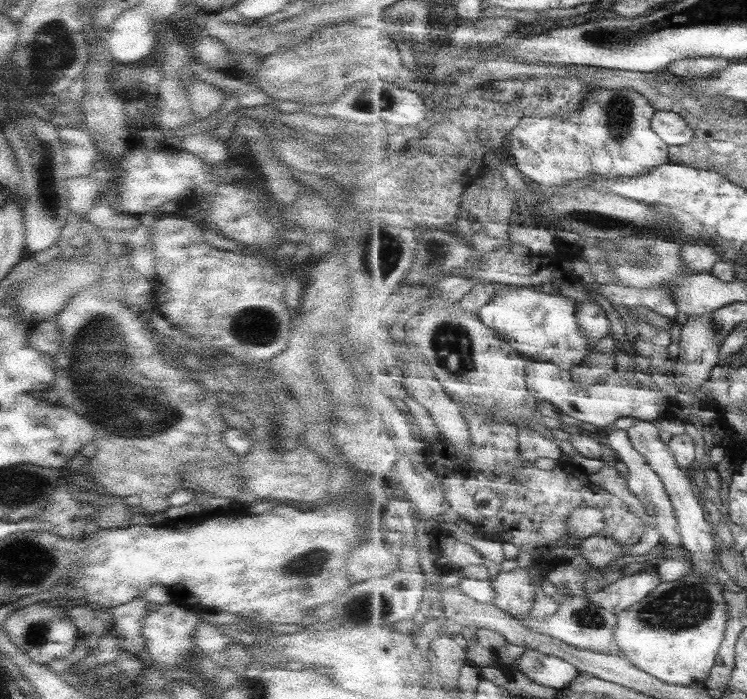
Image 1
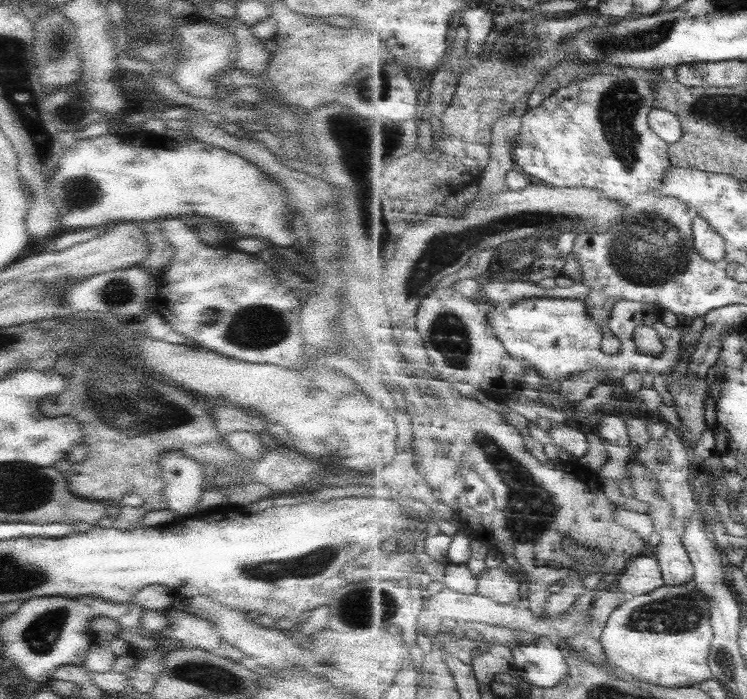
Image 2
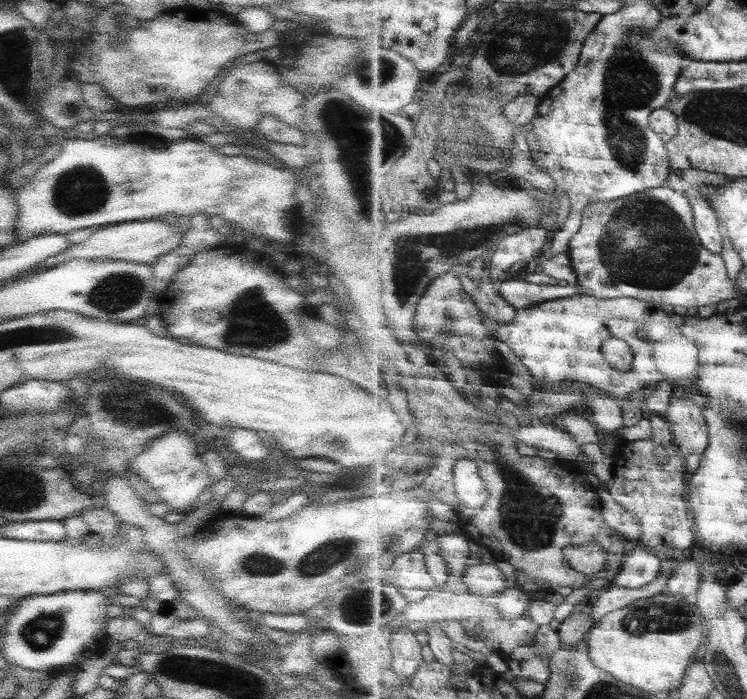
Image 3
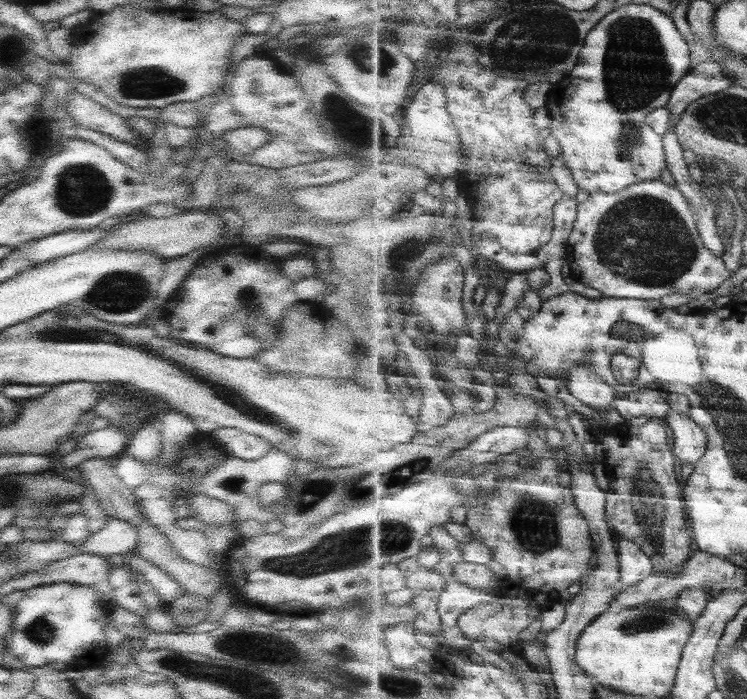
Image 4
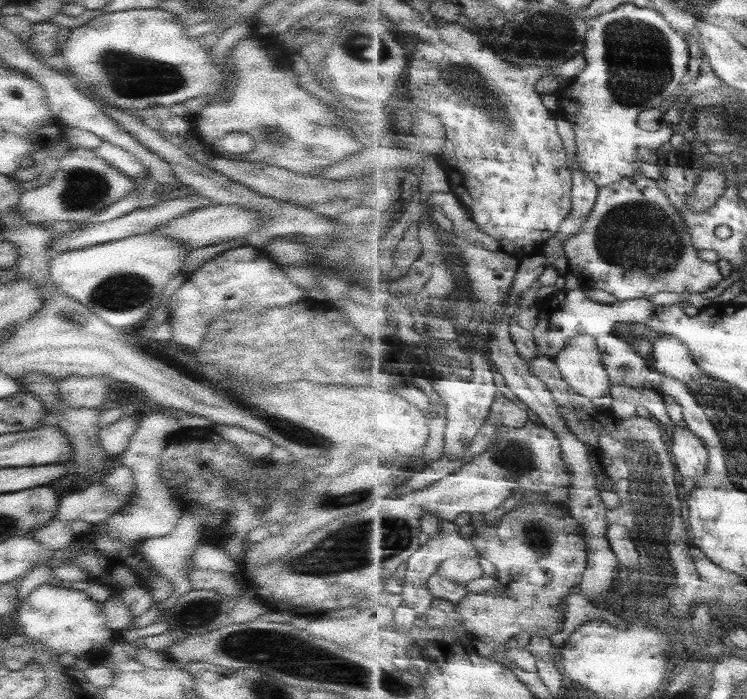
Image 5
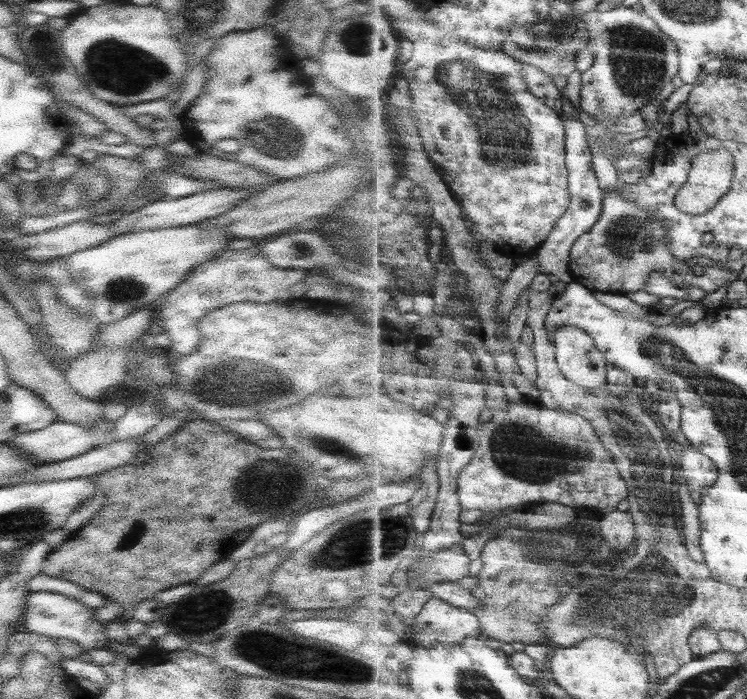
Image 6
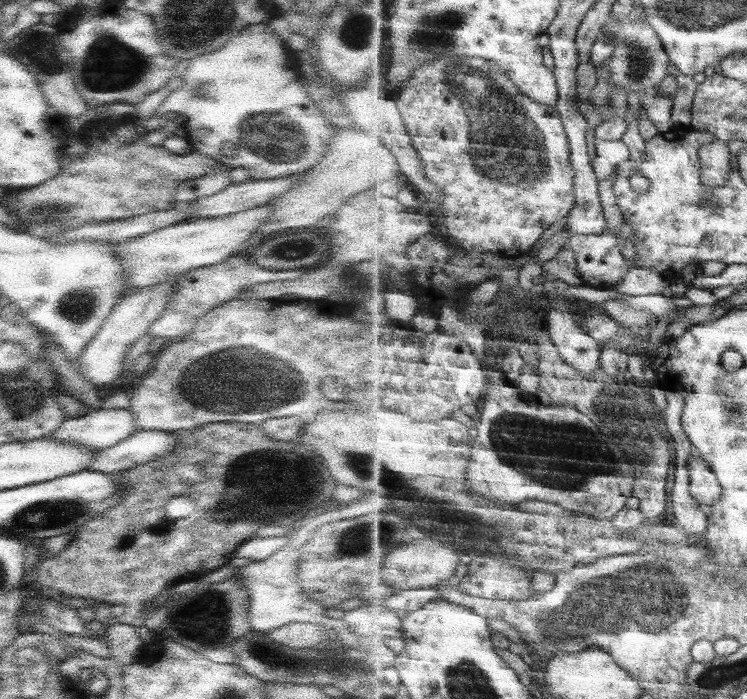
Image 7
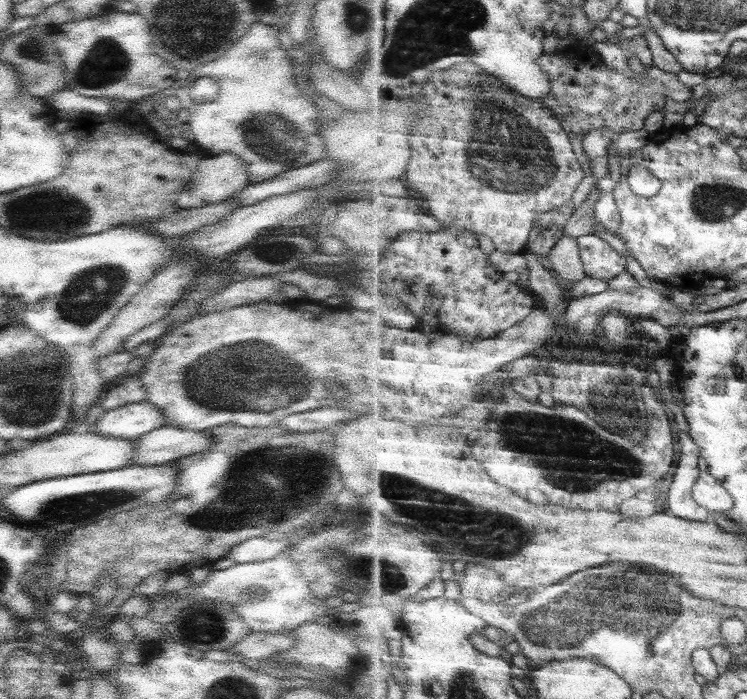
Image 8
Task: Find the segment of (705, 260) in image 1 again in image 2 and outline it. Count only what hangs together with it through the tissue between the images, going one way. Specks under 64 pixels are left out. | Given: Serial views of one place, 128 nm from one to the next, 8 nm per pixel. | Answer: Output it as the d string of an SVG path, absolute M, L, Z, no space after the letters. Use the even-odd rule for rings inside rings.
M694 216L693 240L695 250L711 262L723 261L725 258L725 240L718 234L709 222L701 216Z

